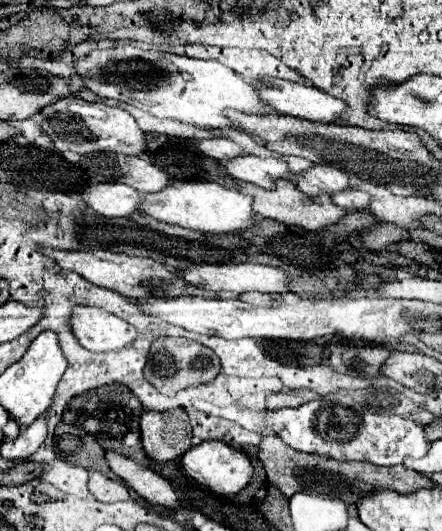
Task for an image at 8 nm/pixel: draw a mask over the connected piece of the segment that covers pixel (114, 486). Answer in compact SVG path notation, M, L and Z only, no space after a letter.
M90 473L90 481L88 487L92 491L92 495L102 501L102 503L114 503L114 501L124 501L128 499L128 487L120 481L108 479L102 473Z

